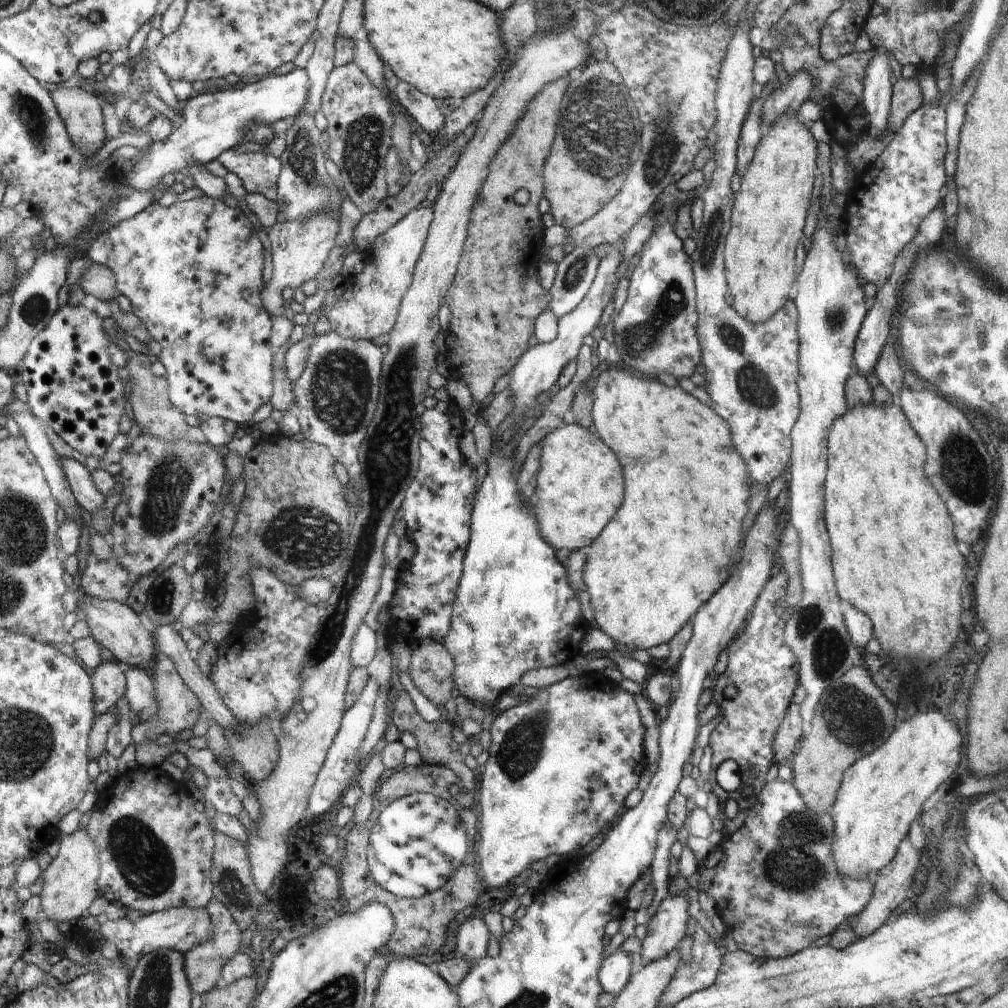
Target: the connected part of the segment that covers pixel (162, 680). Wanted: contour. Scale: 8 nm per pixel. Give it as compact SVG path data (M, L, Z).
M157 652L155 666L149 672L155 688L158 710L154 720L147 723L138 721L134 723L131 730L133 745L155 740L157 735L164 733L177 736L182 730L193 730L202 711L198 697L184 684L168 657Z

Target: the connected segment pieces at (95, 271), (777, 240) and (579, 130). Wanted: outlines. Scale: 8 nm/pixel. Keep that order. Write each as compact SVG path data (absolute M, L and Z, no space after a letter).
M92 263L77 283L90 299L109 301L118 296L114 273L98 263Z
M785 115L765 130L756 147L752 162L741 176L741 184L734 197L732 228L725 239L723 262L728 293L732 295L734 310L748 322L763 323L786 304L790 288L796 280L794 252L802 238L804 220L810 206L810 194L816 174L816 139L809 124L798 122L796 115Z
M591 60L583 72L586 77L580 82L571 83L567 88L560 109L554 144L551 145L550 156L544 169L544 195L550 203L556 225L564 226L566 229L572 229L595 217L612 198L619 195L632 165L639 160L642 149L641 122L636 118L636 107L628 96L627 87L624 88L622 84L616 66L609 60Z

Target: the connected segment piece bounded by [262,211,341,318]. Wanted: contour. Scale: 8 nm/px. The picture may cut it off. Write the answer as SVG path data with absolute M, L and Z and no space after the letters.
M334 211L331 214L320 214L320 217L311 220L292 220L276 222L269 232L270 246L272 247L272 261L274 274L262 292L263 306L272 317L280 317L284 314L284 300L282 292L285 288L293 291L310 279L318 277L326 265L330 256L334 238L340 230L341 212Z

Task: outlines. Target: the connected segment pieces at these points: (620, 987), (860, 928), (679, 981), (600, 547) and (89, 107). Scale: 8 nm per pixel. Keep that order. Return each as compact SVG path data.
M617 949L605 958L600 970L600 983L606 993L617 996L623 993L630 981L633 962L628 953Z
M905 838L902 844L900 844L894 860L890 861L874 879L876 881L875 896L868 901L863 912L857 914L857 916L851 920L853 931L855 932L855 941L870 937L871 934L874 934L886 923L886 920L889 920L892 912L908 898L908 890L910 890L910 886L912 886L914 872L918 870L920 856L922 856L922 852L911 843L909 838Z
M698 928L694 934L694 944L691 945L691 962L688 965L680 964L659 1005L678 1005L694 992L709 988L717 980L722 960L715 940L702 928Z
M615 367L602 372L596 380L596 386L592 391L593 408L592 419L593 425L600 439L611 448L616 450L615 454L620 454L620 462L624 462L624 478L628 478L628 498L624 498L624 510L620 514L615 514L616 518L604 528L599 534L598 540L591 544L592 550L588 552L587 559L583 570L583 581L585 582L590 600L594 609L595 620L600 626L602 632L607 634L616 642L616 645L627 646L628 652L636 649L646 650L652 646L658 646L663 642L669 643L676 633L689 624L696 612L715 593L718 593L724 585L727 584L729 575L732 574L736 563L736 553L740 546L744 546L744 538L747 536L750 520L748 510L752 510L752 477L750 467L743 459L743 455L736 450L735 443L731 440L731 430L728 424L719 418L714 408L709 405L704 406L700 400L686 394L680 387L668 388L655 379L640 378L628 372L619 372Z
M58 86L52 93L77 148L92 157L106 140L100 100L80 87Z

